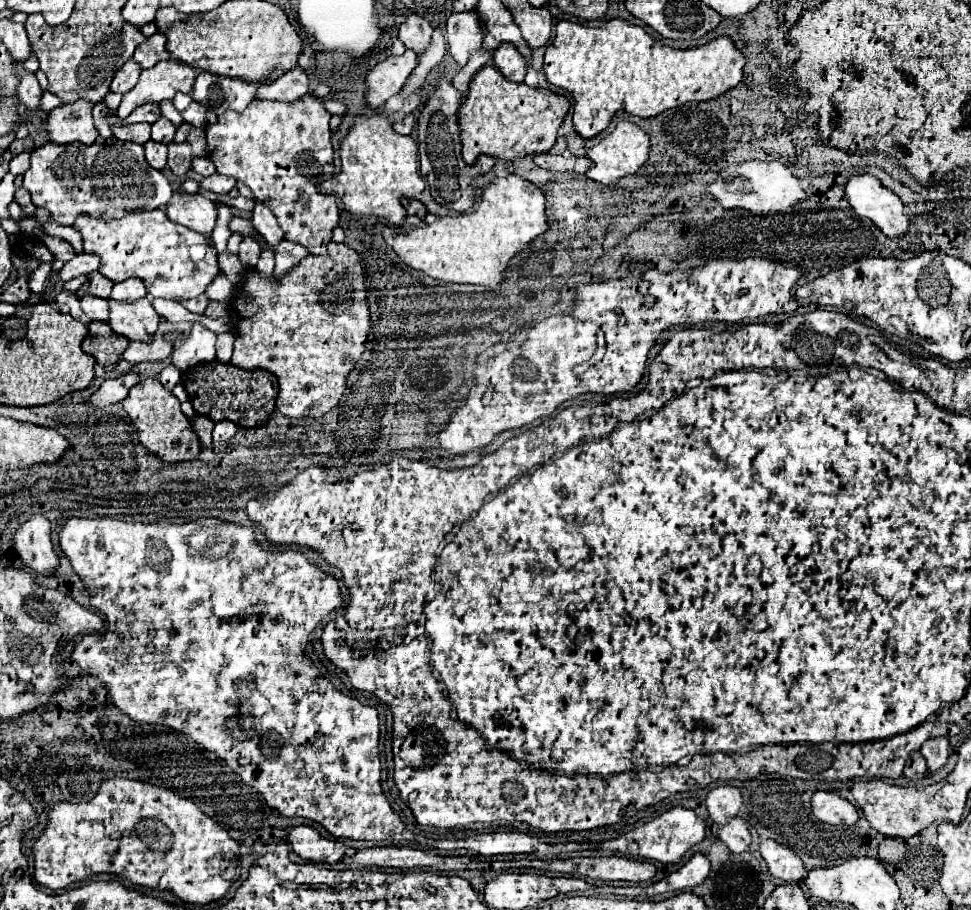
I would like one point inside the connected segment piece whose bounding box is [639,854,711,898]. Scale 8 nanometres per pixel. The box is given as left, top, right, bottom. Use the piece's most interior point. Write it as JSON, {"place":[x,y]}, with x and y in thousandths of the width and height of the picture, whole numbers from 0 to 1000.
{"place":[712,960]}

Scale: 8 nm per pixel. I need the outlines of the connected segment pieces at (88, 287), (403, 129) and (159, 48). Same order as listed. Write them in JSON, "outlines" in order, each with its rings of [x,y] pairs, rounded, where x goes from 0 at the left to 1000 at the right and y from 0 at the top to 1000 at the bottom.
{"outlines":[[[[96,299],[92,301],[92,310],[83,316],[85,323],[79,323],[81,325],[100,325],[100,327],[112,327],[114,323],[114,316],[116,316],[116,310],[110,308],[106,301],[102,299]]],[[[421,125],[417,132],[407,134],[407,136],[405,136],[405,143],[407,143],[409,147],[423,147],[423,145],[425,145],[425,138],[427,138],[427,127]]],[[[162,35],[160,40],[151,42],[147,48],[143,48],[143,53],[139,55],[137,64],[145,75],[156,75],[166,66],[174,66],[174,57],[170,53],[170,40],[166,35]]]]}

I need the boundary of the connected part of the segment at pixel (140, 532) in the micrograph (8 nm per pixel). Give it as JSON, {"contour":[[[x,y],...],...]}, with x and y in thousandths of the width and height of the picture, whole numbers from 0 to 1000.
{"contour":[[[75,569],[61,585],[61,598],[67,611],[73,615],[75,626],[88,640],[90,648],[94,651],[94,666],[100,666],[108,677],[108,697],[90,697],[75,714],[75,725],[94,743],[102,745],[116,765],[116,774],[131,785],[139,793],[151,796],[170,796],[178,802],[184,802],[197,809],[203,818],[221,826],[228,835],[232,835],[242,851],[250,855],[252,862],[265,866],[273,881],[287,890],[291,897],[310,897],[331,905],[337,914],[345,921],[359,921],[359,923],[424,923],[436,931],[454,934],[483,933],[495,941],[516,941],[516,938],[551,938],[555,945],[574,943],[574,941],[589,935],[606,934],[607,926],[575,926],[559,927],[553,921],[547,921],[537,914],[508,914],[508,916],[488,916],[478,922],[461,923],[459,921],[443,922],[434,916],[426,918],[413,908],[413,899],[401,886],[394,866],[392,866],[392,833],[390,833],[390,791],[388,780],[384,776],[376,776],[370,769],[351,763],[337,745],[329,741],[329,736],[316,725],[312,712],[316,710],[316,701],[326,690],[329,684],[337,681],[343,670],[353,664],[349,642],[343,633],[335,631],[310,607],[273,607],[265,596],[261,580],[236,576],[223,569],[211,569],[197,576],[145,576],[145,574],[125,574],[116,569]]]}

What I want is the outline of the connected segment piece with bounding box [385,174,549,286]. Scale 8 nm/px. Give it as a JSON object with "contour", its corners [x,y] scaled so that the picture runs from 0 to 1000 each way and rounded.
{"contour":[[[526,191],[522,196],[510,196],[510,200],[497,209],[497,218],[489,233],[456,237],[421,257],[405,255],[405,262],[396,266],[419,292],[434,297],[448,308],[514,314],[522,303],[526,284],[563,253],[561,213],[545,198]]]}

